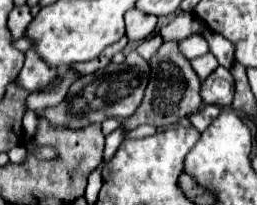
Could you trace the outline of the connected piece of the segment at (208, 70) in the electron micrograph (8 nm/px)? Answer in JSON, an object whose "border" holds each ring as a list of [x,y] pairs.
{"border":[[[211,51],[205,53],[205,55],[201,55],[201,57],[197,57],[197,59],[193,59],[191,65],[197,71],[197,75],[201,77],[201,81],[207,79],[219,67],[219,63],[217,63],[217,59],[215,59],[215,55]]]}

